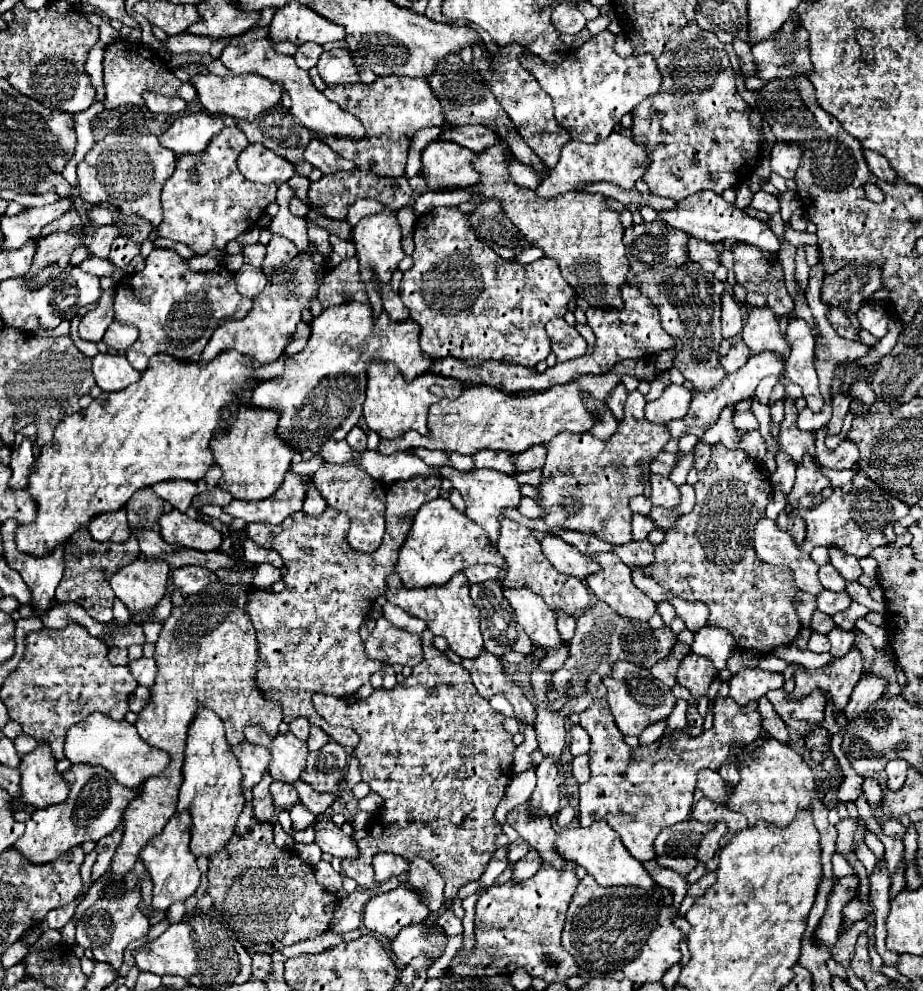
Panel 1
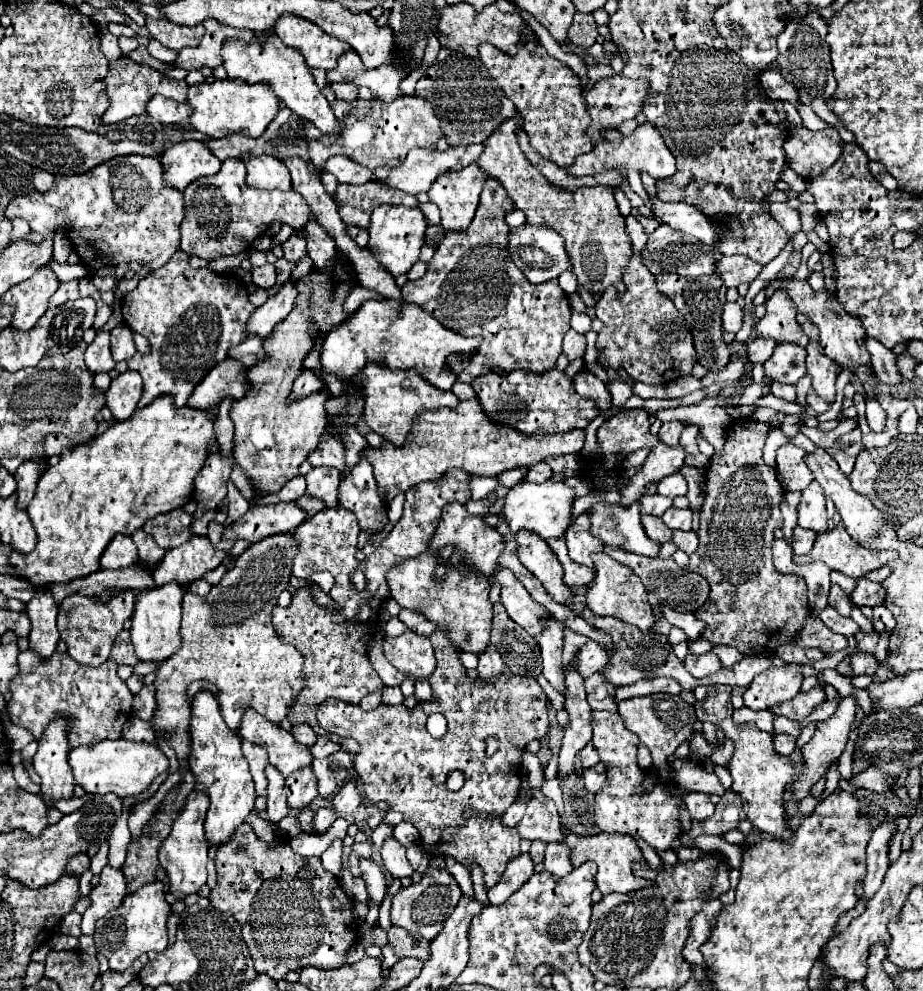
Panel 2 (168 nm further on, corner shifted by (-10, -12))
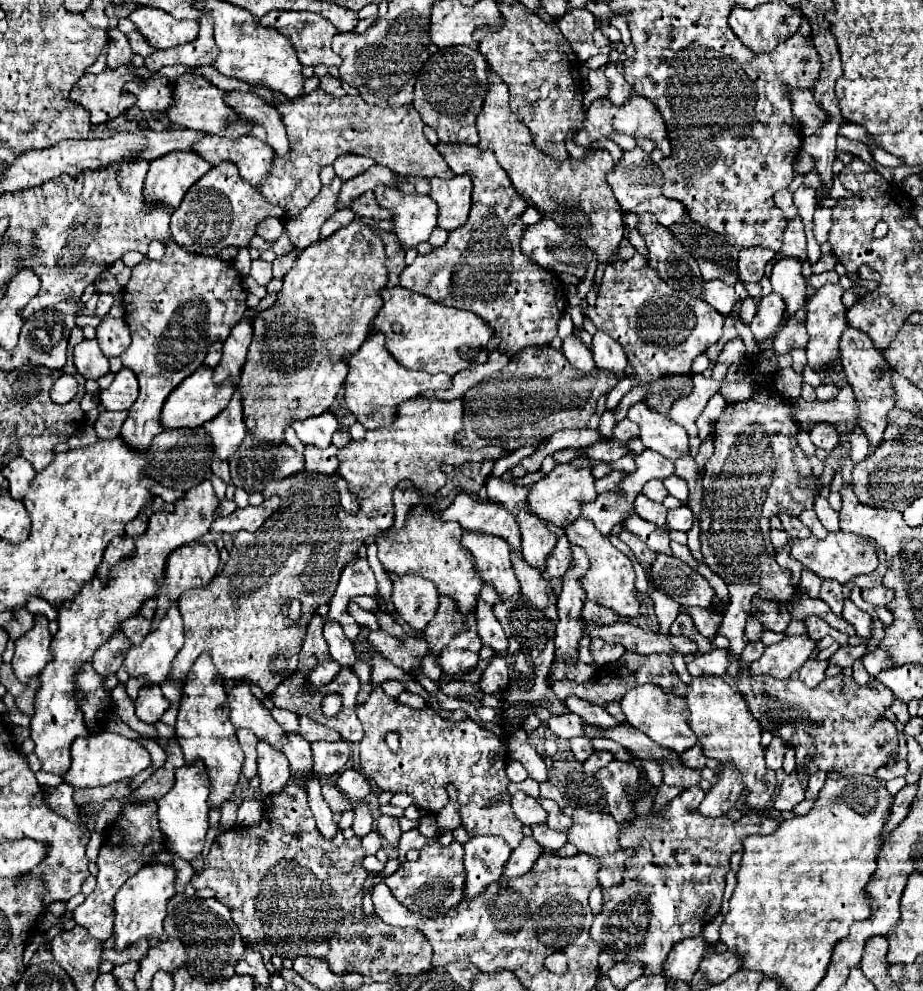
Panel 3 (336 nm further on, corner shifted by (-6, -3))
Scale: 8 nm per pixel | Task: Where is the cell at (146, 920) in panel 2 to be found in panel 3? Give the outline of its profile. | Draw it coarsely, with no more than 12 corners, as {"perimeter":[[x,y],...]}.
{"perimeter":[[151,863],[115,895],[115,949],[165,939],[173,865]]}

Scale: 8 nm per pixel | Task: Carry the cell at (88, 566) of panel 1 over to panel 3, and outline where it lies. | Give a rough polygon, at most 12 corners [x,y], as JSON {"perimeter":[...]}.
{"perimeter":[[117,631],[93,657],[101,677],[119,671],[131,643]]}

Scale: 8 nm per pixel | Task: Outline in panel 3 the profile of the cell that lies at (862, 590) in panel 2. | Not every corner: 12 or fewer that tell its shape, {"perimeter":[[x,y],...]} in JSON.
{"perimeter":[[885,587],[863,589],[861,597],[871,605],[885,605],[893,591]]}

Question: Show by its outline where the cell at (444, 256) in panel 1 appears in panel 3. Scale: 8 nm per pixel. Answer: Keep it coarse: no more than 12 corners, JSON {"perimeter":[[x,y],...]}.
{"perimeter":[[437,143],[473,181],[467,225],[401,287],[467,309],[499,351],[549,345],[559,277],[521,251],[527,201],[491,151]]}

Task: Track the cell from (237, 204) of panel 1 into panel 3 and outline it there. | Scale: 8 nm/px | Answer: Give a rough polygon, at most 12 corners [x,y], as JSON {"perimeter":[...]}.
{"perimeter":[[231,161],[199,179],[199,213],[171,235],[197,255],[247,247],[281,215]]}

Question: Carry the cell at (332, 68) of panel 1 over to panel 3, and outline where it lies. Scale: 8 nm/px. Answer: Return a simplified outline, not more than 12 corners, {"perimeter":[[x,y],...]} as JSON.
{"perimeter":[[331,75],[319,79],[319,89],[337,97],[345,95],[341,79]]}

